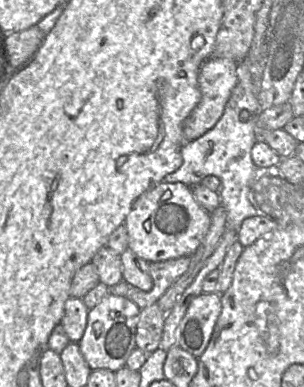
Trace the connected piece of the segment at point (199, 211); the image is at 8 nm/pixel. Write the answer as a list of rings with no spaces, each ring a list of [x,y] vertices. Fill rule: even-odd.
[[[161,182],[141,194],[126,216],[128,248],[148,262],[192,256],[207,235],[211,215],[196,201],[192,188],[181,183]]]

